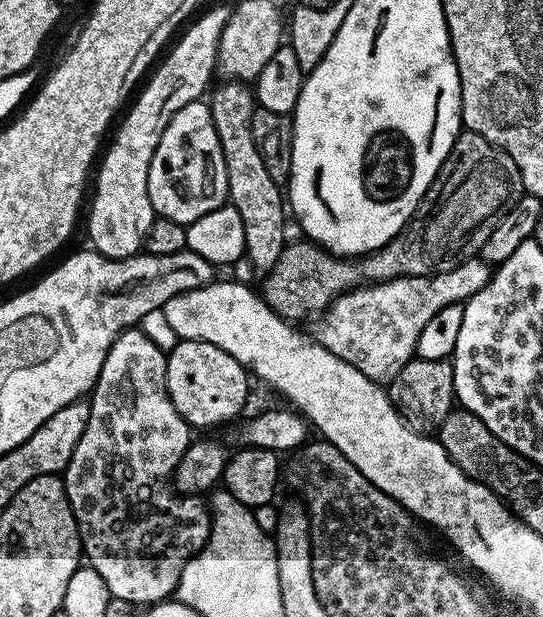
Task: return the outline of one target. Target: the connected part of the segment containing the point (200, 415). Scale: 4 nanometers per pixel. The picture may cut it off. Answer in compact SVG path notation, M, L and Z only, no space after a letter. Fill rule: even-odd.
M183 339L177 340L176 346L167 354L167 359L168 394L189 426L199 430L207 425L220 425L223 421L234 420L243 411L248 401L249 374L245 366L238 363L238 359L205 341Z

